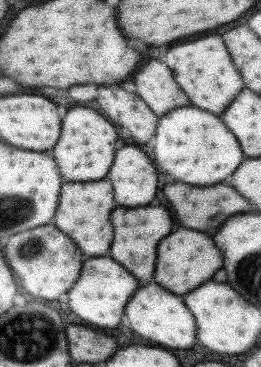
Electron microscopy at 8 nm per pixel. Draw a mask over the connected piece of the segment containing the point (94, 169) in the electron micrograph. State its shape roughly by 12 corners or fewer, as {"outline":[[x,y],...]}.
{"outline":[[92,108],[62,118],[62,184],[102,180],[116,130]]}

